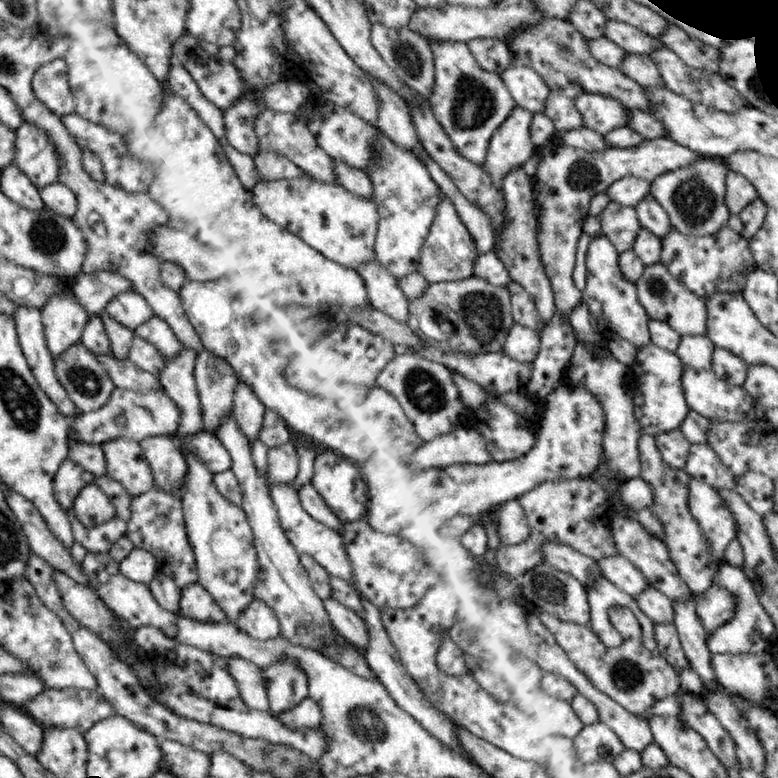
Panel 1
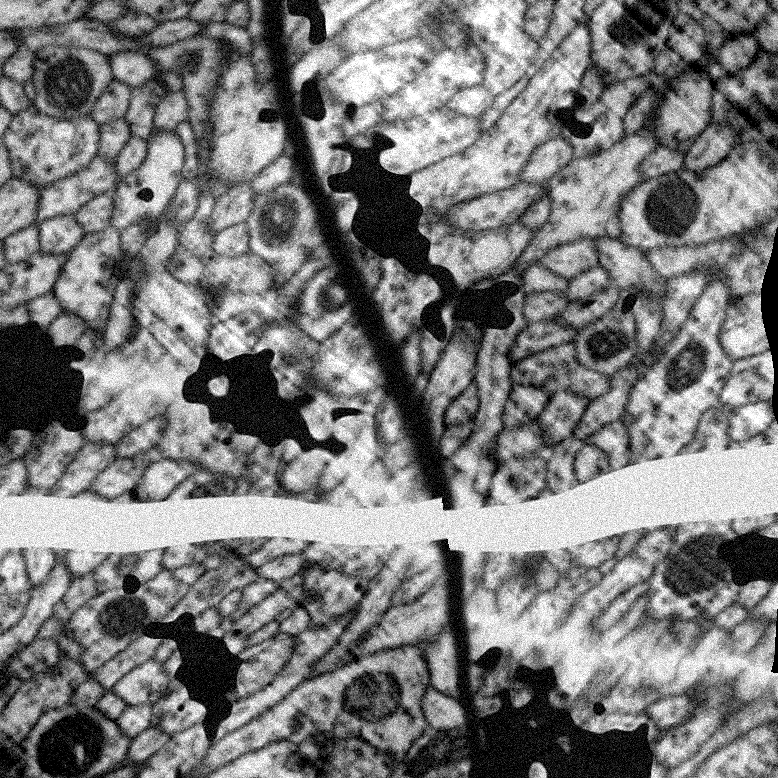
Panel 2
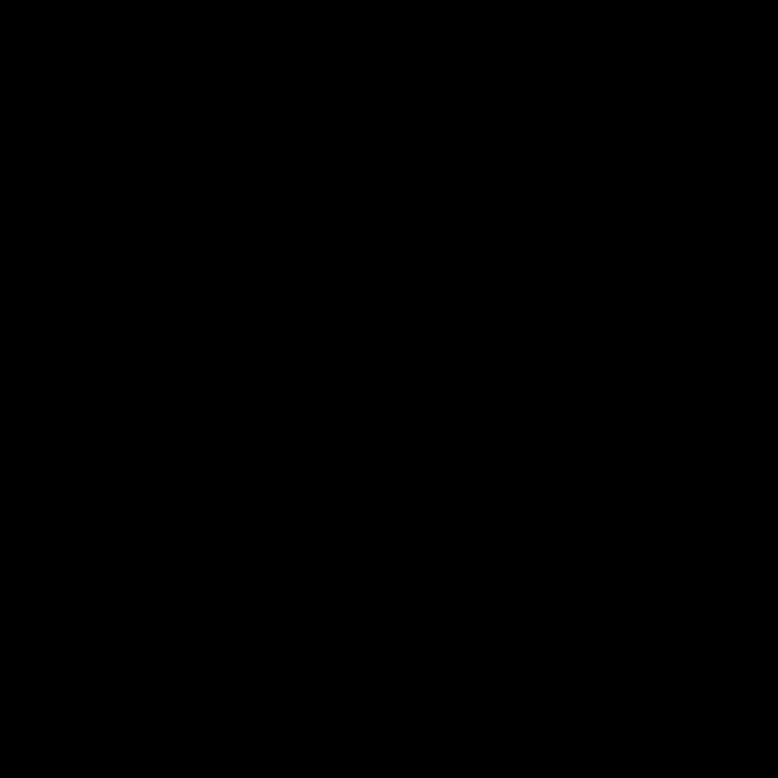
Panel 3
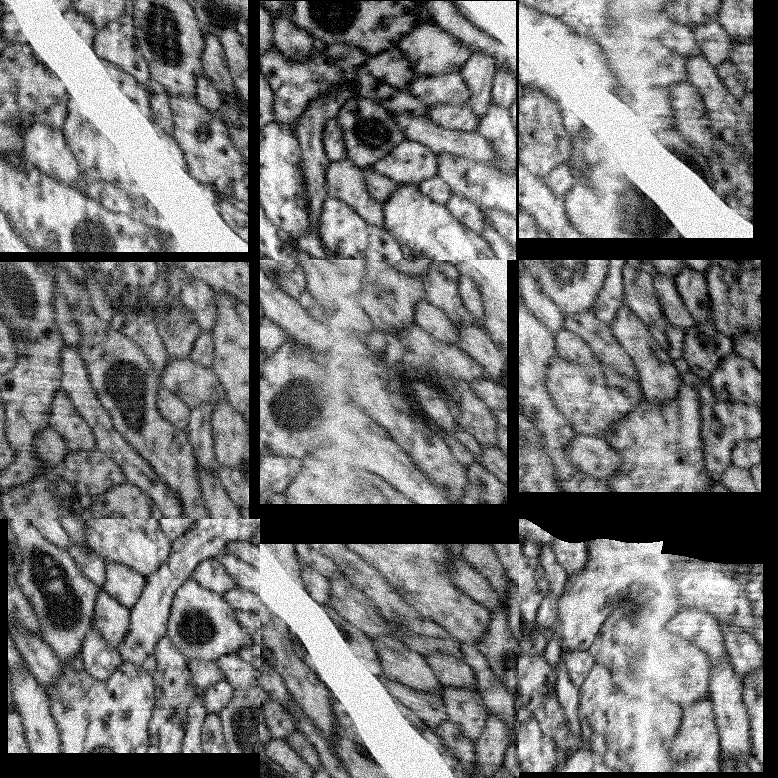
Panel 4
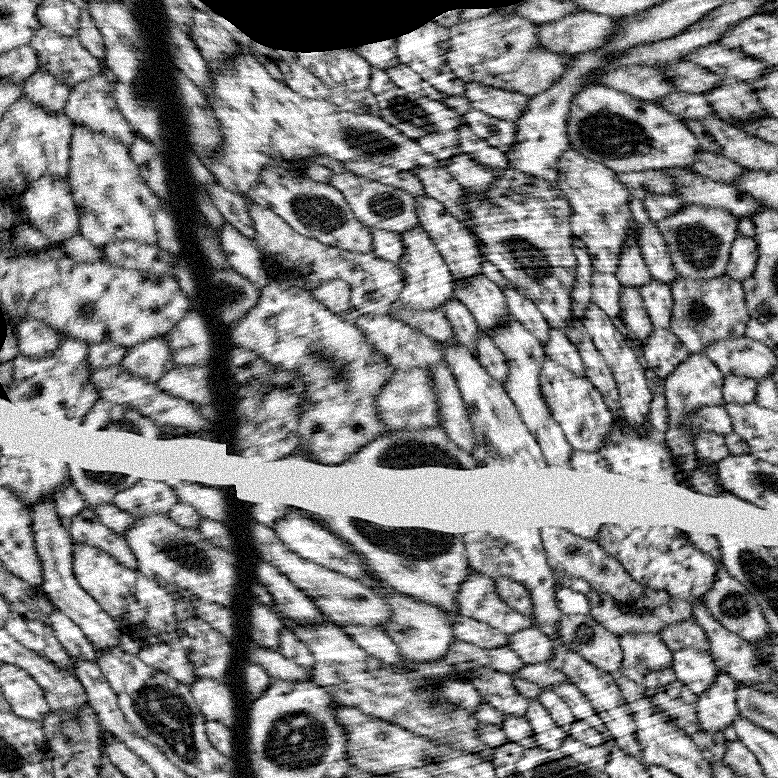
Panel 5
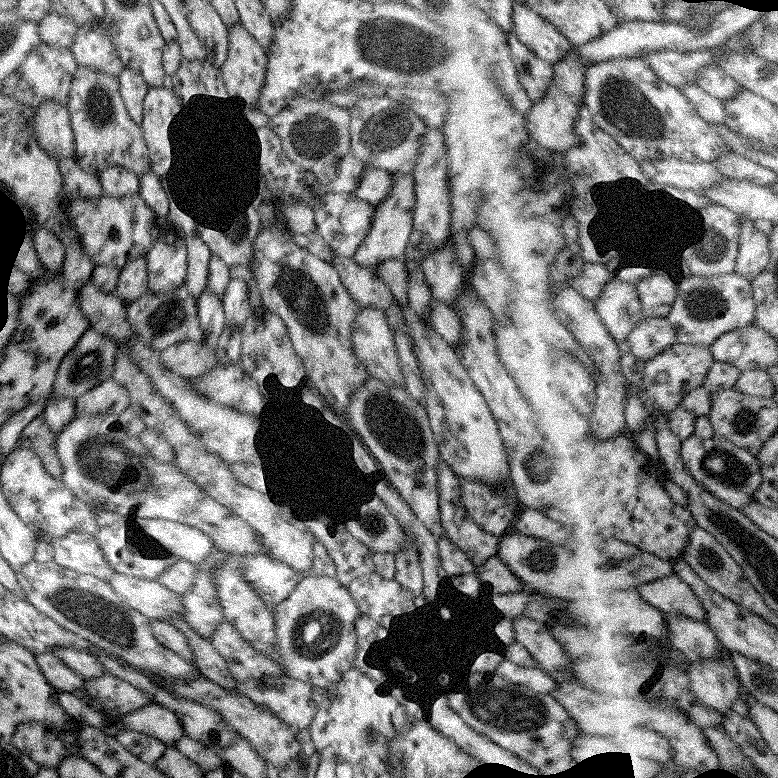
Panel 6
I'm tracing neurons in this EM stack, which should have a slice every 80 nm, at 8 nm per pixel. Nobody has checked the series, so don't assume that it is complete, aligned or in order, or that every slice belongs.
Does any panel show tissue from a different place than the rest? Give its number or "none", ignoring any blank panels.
none

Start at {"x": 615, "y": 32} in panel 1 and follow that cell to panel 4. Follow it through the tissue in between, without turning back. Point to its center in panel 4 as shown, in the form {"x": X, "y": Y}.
{"x": 246, "y": 578}

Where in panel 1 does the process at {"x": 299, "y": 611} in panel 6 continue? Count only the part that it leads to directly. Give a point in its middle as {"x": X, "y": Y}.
{"x": 285, "y": 687}

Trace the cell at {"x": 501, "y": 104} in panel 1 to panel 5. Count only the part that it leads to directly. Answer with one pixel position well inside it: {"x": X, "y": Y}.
{"x": 430, "y": 124}

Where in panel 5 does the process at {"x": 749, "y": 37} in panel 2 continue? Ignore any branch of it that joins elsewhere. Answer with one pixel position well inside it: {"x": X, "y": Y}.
{"x": 43, "y": 90}

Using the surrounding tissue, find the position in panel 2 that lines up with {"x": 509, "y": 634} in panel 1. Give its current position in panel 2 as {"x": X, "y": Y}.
{"x": 246, "y": 576}

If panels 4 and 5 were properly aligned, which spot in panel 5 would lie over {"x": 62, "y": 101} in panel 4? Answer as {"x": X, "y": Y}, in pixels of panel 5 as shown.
{"x": 62, "y": 157}

